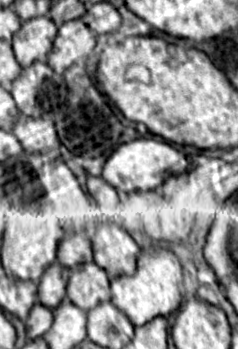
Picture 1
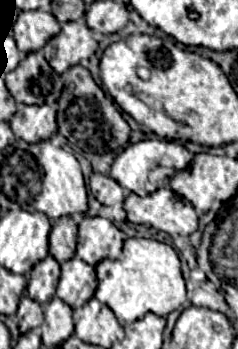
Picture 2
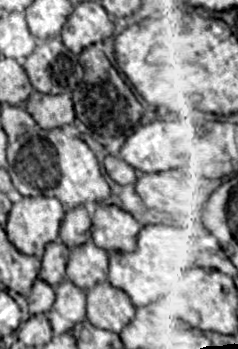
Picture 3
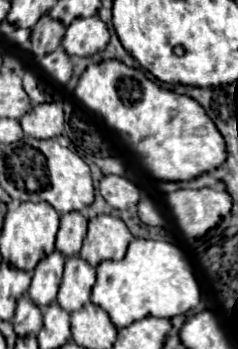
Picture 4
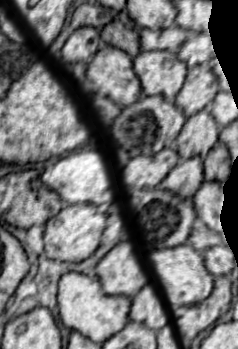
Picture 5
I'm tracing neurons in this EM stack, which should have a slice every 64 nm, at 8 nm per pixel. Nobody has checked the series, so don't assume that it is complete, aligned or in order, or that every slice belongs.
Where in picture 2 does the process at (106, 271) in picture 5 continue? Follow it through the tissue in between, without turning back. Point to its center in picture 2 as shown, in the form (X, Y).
(99, 239)

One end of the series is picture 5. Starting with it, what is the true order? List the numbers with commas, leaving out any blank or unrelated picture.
5, 1, 3, 2, 4

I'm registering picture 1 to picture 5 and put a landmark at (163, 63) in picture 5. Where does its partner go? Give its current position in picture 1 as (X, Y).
(33, 33)

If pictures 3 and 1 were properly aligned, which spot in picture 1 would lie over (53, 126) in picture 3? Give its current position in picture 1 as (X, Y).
(35, 147)

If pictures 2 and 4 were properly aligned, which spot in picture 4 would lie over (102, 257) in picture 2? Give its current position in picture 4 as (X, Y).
(106, 261)

